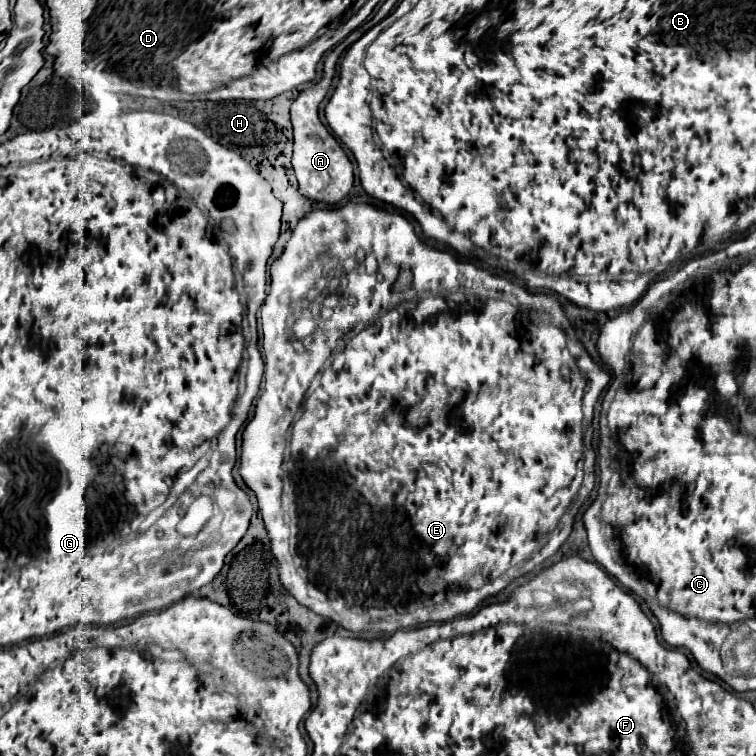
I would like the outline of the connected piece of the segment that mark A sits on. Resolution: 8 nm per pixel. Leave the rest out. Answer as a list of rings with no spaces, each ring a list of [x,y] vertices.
[[[346,38],[344,42],[340,42],[324,60],[324,74],[322,78],[312,84],[310,88],[302,90],[298,94],[298,98],[292,102],[292,126],[294,126],[294,156],[292,156],[292,168],[296,170],[296,178],[300,184],[300,194],[316,200],[316,202],[326,202],[326,204],[336,204],[340,202],[352,188],[354,184],[354,168],[352,162],[348,158],[348,154],[344,152],[344,148],[336,142],[336,138],[326,130],[326,126],[320,122],[318,118],[318,106],[320,102],[326,98],[330,86],[332,86],[332,78],[336,74],[336,64],[340,60],[340,56],[344,54],[344,50],[348,48],[350,38]]]

